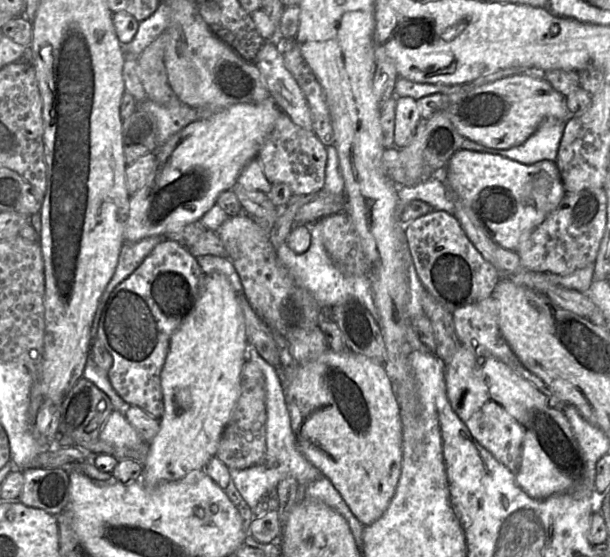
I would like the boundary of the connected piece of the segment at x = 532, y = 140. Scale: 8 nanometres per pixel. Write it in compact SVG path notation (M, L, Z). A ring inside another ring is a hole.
M549 118L522 144L508 149L496 149L466 139L465 150L501 155L522 164L531 165L542 160L556 162L566 121Z

